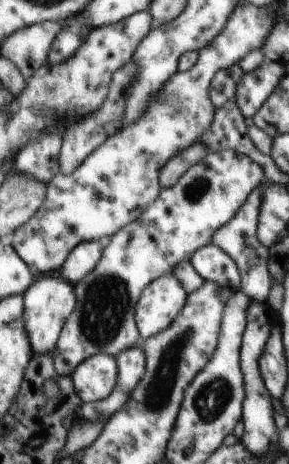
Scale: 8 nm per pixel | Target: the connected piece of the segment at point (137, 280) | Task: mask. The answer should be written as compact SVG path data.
M228 150L210 152L200 163L190 167L174 187L161 188L158 199L138 219L114 234L112 241L103 249L98 265L74 285L76 307L60 332L56 349L51 353L56 373L60 377L71 377L76 367L93 355L105 353L117 358L130 347L142 346L135 321L135 309L144 288L157 277L172 274L176 265L189 261L198 249L212 244L212 237L217 229L226 225L238 213L252 191L264 181L264 171L258 163L237 151Z

